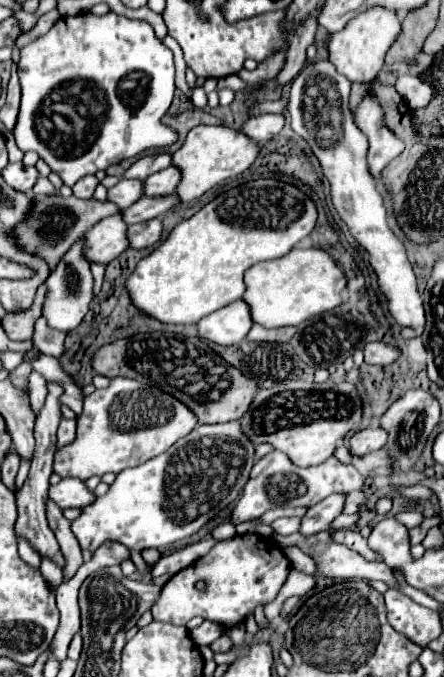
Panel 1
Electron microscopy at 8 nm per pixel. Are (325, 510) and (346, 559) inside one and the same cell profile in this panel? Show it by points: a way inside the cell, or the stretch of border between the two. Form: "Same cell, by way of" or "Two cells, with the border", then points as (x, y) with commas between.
Two cells, with the border (299, 532), (302, 535), (305, 535), (306, 537), (311, 537), (312, 535), (315, 535), (316, 533), (321, 533), (322, 531), (330, 531)

